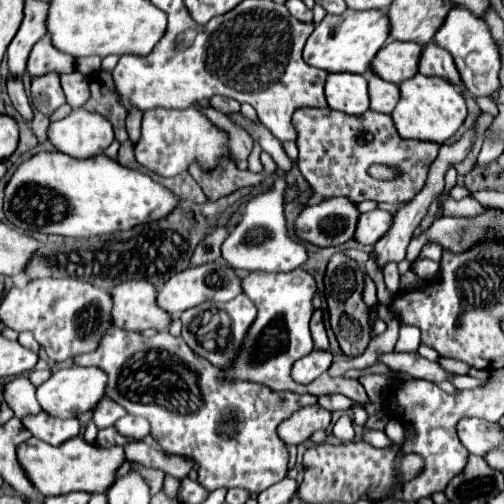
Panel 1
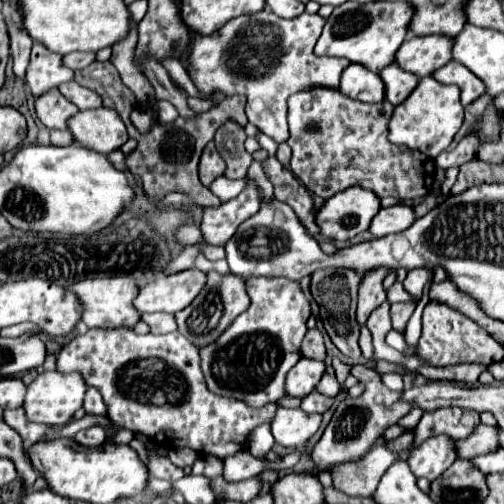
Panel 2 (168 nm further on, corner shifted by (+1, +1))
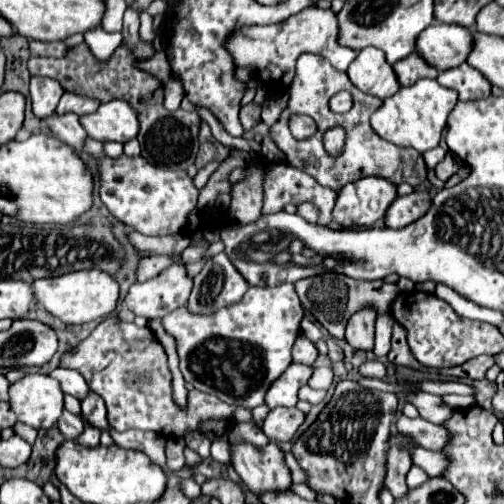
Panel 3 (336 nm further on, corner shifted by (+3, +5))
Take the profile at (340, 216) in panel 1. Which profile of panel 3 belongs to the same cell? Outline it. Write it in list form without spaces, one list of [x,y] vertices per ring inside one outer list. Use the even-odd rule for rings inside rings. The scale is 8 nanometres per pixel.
[[[362,178],[350,182],[338,192],[334,220],[342,228],[370,228],[384,218],[396,198],[396,186],[386,182],[386,178]]]

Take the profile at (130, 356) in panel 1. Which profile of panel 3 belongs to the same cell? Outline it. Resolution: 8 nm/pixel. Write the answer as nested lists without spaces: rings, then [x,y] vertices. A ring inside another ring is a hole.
[[[110,316],[72,352],[66,352],[60,366],[74,368],[86,378],[90,390],[104,398],[110,426],[120,432],[136,428],[152,430],[164,438],[178,438],[186,430],[198,430],[200,422],[206,418],[232,420],[234,406],[200,390],[188,394],[188,410],[180,410],[172,402],[172,374],[168,370],[166,352],[148,326],[138,328],[136,324],[126,324],[116,316]]]

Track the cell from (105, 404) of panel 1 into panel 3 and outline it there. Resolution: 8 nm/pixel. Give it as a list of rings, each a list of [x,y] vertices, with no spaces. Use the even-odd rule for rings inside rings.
[[[56,368],[52,370],[48,376],[56,378],[60,382],[60,388],[66,392],[66,394],[72,394],[76,396],[78,400],[82,400],[86,394],[88,394],[88,384],[84,380],[84,376],[76,370],[68,370],[68,368]]]

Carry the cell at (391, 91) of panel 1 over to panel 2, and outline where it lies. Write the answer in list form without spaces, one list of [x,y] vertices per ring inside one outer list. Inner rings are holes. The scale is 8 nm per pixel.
[[[396,64],[394,66],[386,66],[386,70],[380,72],[380,78],[386,86],[386,100],[396,106],[398,102],[402,102],[418,84],[418,78],[410,72],[400,70]]]

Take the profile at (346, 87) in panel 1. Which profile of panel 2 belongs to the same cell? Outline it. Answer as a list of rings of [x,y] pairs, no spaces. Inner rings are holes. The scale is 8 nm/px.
[[[350,64],[342,72],[338,90],[348,98],[358,102],[382,102],[384,100],[384,84],[376,72],[360,64]]]

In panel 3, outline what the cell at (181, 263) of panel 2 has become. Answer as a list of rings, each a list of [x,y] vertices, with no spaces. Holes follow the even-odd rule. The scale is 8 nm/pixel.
[[[150,256],[150,258],[142,258],[138,262],[138,270],[136,270],[136,276],[138,276],[138,282],[144,282],[144,280],[150,280],[154,278],[156,274],[160,274],[164,268],[168,268],[172,264],[172,260],[168,256]]]

